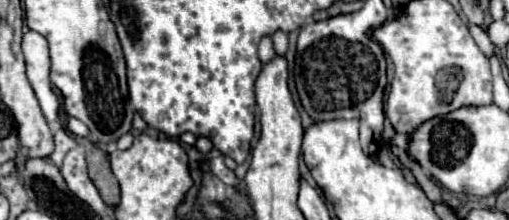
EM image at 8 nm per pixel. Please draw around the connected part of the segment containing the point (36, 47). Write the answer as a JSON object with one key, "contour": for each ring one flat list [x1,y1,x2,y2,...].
{"contour":[[28,31,22,37,22,53,26,59,26,73,30,79,30,85,40,101,42,113,48,121,58,117,58,99,52,93,52,83,50,83,50,57,48,57,48,43,42,39,36,31]]}

